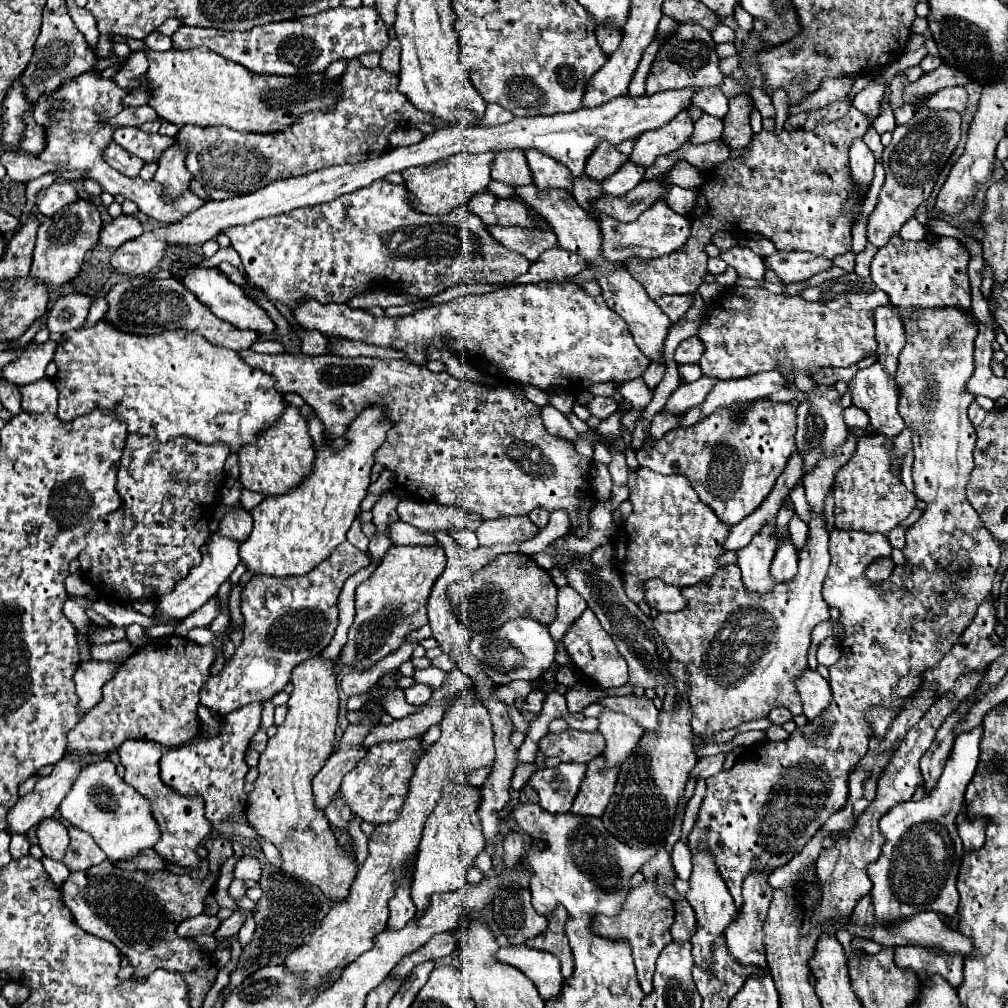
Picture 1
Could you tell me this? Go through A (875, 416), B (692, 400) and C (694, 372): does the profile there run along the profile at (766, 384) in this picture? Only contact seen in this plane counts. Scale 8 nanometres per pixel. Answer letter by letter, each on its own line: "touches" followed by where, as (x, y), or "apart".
A: apart
B: touches (709, 391)
C: apart

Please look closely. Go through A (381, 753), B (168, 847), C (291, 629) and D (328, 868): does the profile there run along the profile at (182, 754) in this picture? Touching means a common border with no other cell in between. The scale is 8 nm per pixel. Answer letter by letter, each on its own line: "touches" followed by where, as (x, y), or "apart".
A: apart
B: touches (183, 793)
C: touches (239, 707)
D: touches (247, 819)

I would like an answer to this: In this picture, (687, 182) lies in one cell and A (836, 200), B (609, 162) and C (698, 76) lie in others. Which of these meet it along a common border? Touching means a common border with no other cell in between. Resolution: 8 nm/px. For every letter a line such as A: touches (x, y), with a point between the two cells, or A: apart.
A: touches (704, 182)
B: apart
C: apart

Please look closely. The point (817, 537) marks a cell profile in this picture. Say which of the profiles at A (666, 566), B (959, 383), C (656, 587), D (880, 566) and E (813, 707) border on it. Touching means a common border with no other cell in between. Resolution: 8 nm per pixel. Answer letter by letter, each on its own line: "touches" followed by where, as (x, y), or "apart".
A: touches (703, 579)
B: touches (826, 572)
C: touches (681, 609)
D: apart
E: touches (798, 692)

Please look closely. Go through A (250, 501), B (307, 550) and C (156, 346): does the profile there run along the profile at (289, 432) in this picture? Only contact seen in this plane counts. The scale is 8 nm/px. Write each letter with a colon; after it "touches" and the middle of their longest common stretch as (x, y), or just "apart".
A: touches (254, 491)
B: touches (298, 482)
C: touches (262, 430)

